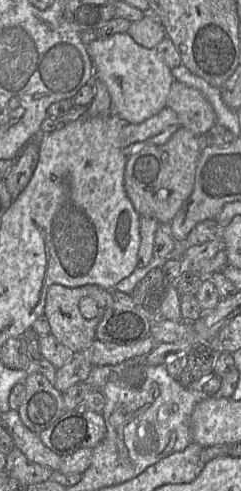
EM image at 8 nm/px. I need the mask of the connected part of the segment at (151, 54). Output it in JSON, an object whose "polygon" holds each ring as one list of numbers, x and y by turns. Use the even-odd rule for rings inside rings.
{"polygon":[[127,33,97,38,86,45,92,60,95,78,102,80,111,97,111,112,130,124,140,124,166,107,174,77,156,48,147,49,137,44]]}

